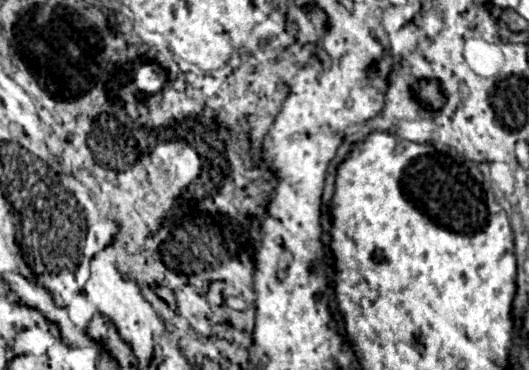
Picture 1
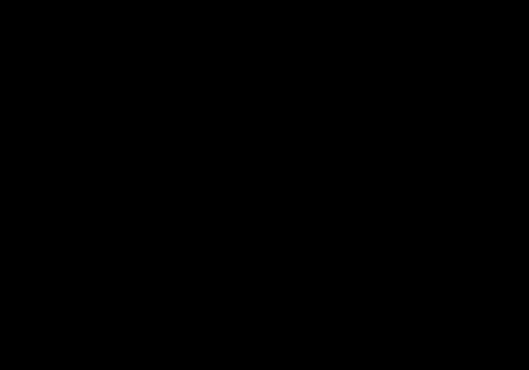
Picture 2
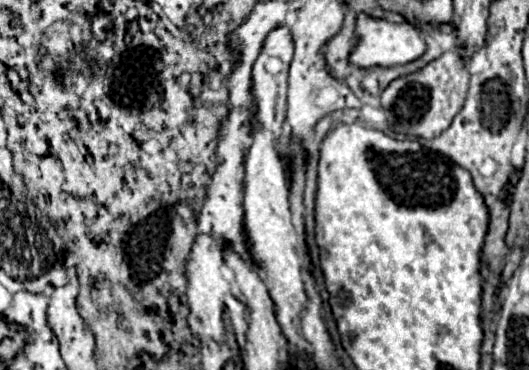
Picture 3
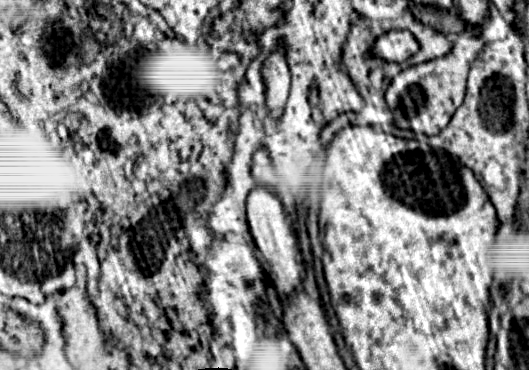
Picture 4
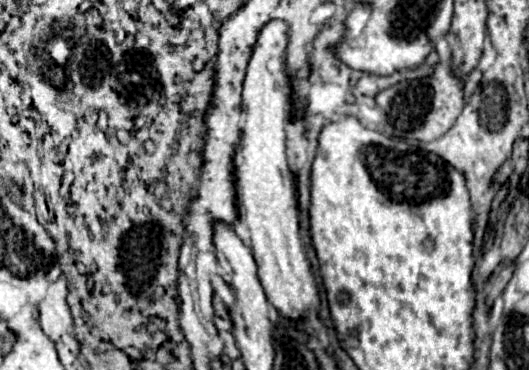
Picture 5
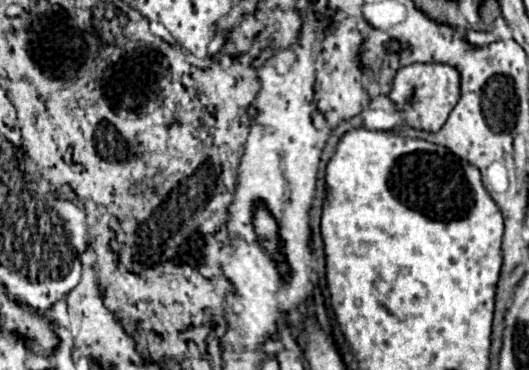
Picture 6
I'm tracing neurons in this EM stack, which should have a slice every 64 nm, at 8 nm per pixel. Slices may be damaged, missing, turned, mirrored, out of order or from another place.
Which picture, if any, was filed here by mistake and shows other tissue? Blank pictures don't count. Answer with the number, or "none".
none

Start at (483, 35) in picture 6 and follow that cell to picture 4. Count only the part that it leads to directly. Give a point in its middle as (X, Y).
(424, 97)

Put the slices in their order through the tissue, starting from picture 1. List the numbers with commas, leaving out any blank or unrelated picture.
1, 6, 4, 3, 5

